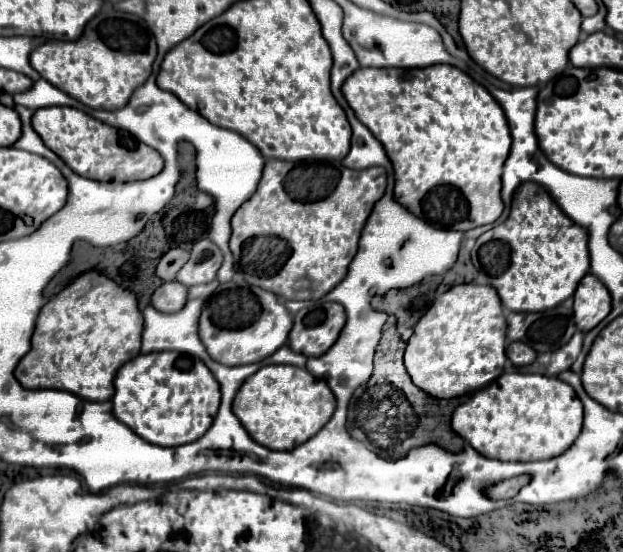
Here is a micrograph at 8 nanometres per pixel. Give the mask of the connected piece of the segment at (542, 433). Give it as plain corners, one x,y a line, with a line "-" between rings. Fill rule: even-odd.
508,372
457,406
451,424
461,438
487,458
507,462
547,460
563,454
577,440
583,426
583,406
575,390
559,378

